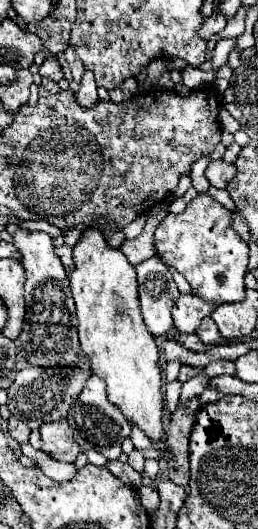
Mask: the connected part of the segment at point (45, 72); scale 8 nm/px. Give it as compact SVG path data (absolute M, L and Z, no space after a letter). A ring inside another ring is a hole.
M46 58L42 66L40 66L40 76L43 79L51 78L55 83L58 83L64 76L62 68L57 58Z

